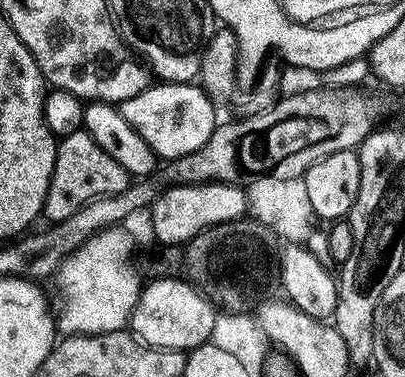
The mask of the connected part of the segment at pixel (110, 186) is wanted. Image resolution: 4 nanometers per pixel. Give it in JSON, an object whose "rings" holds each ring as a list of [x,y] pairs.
{"rings":[[[79,131],[70,136],[60,137],[55,154],[55,166],[51,174],[51,182],[47,190],[47,198],[43,209],[46,221],[56,222],[63,218],[71,218],[75,210],[82,208],[87,201],[98,196],[114,196],[131,187],[129,173],[107,154],[86,132]]]}

